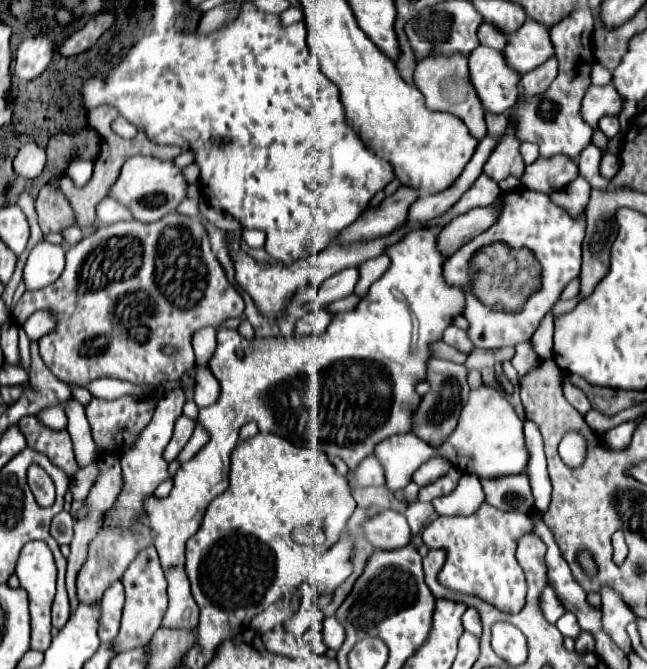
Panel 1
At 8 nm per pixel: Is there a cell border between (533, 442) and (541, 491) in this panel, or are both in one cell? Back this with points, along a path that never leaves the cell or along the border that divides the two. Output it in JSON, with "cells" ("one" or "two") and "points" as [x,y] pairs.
{"cells":"one","points":[[538,467]]}

